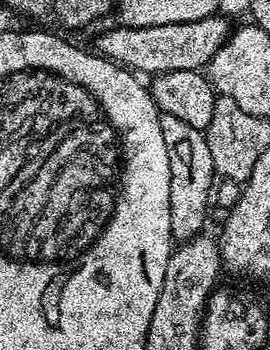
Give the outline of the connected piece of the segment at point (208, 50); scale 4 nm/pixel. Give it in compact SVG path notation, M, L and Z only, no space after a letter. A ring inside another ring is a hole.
M222 16L196 19L192 23L164 23L160 27L128 27L118 23L115 24L115 29L106 29L99 35L96 49L101 56L139 74L157 75L193 69L202 71L209 66L216 51L220 51L220 47L224 47L224 43L230 38L232 24Z

